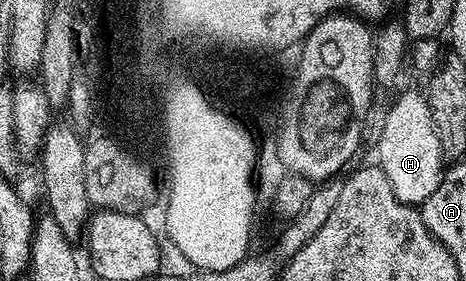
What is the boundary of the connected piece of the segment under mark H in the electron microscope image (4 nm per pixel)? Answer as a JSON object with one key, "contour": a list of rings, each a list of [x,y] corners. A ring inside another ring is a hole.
{"contour":[[[423,91],[404,92],[392,104],[392,109],[384,116],[384,125],[380,128],[380,141],[376,144],[378,166],[390,178],[390,186],[394,194],[403,204],[419,206],[424,203],[434,190],[438,190],[442,179],[442,153],[436,138],[436,128],[432,125],[432,117],[428,115],[428,98]]]}

